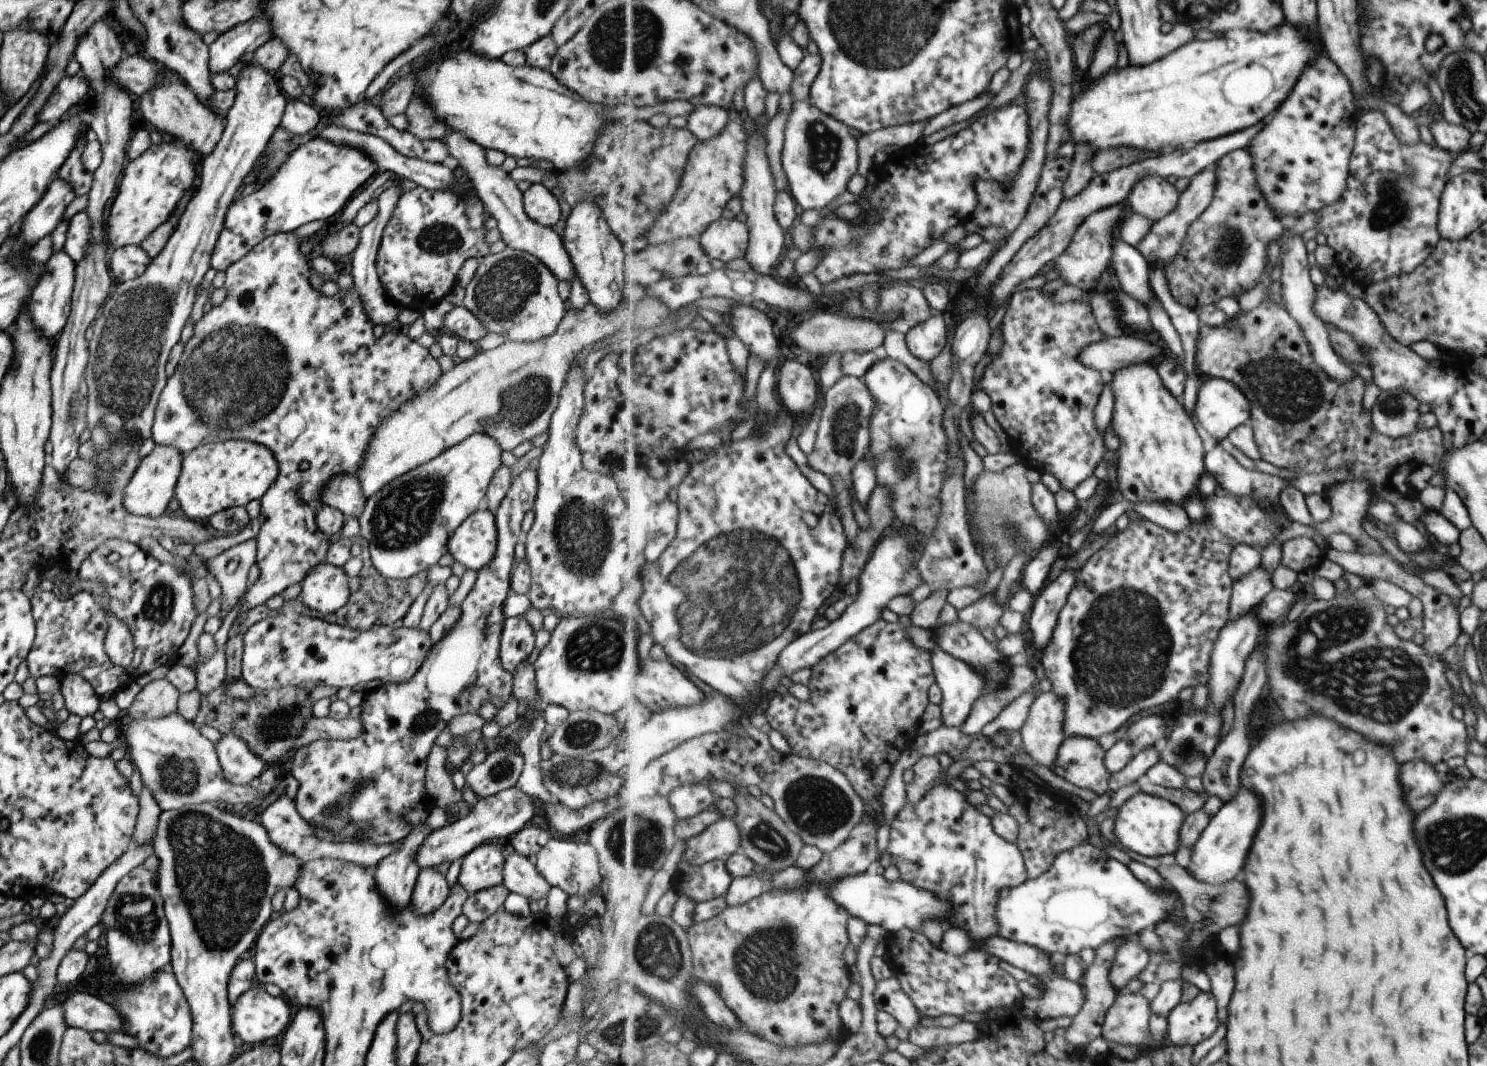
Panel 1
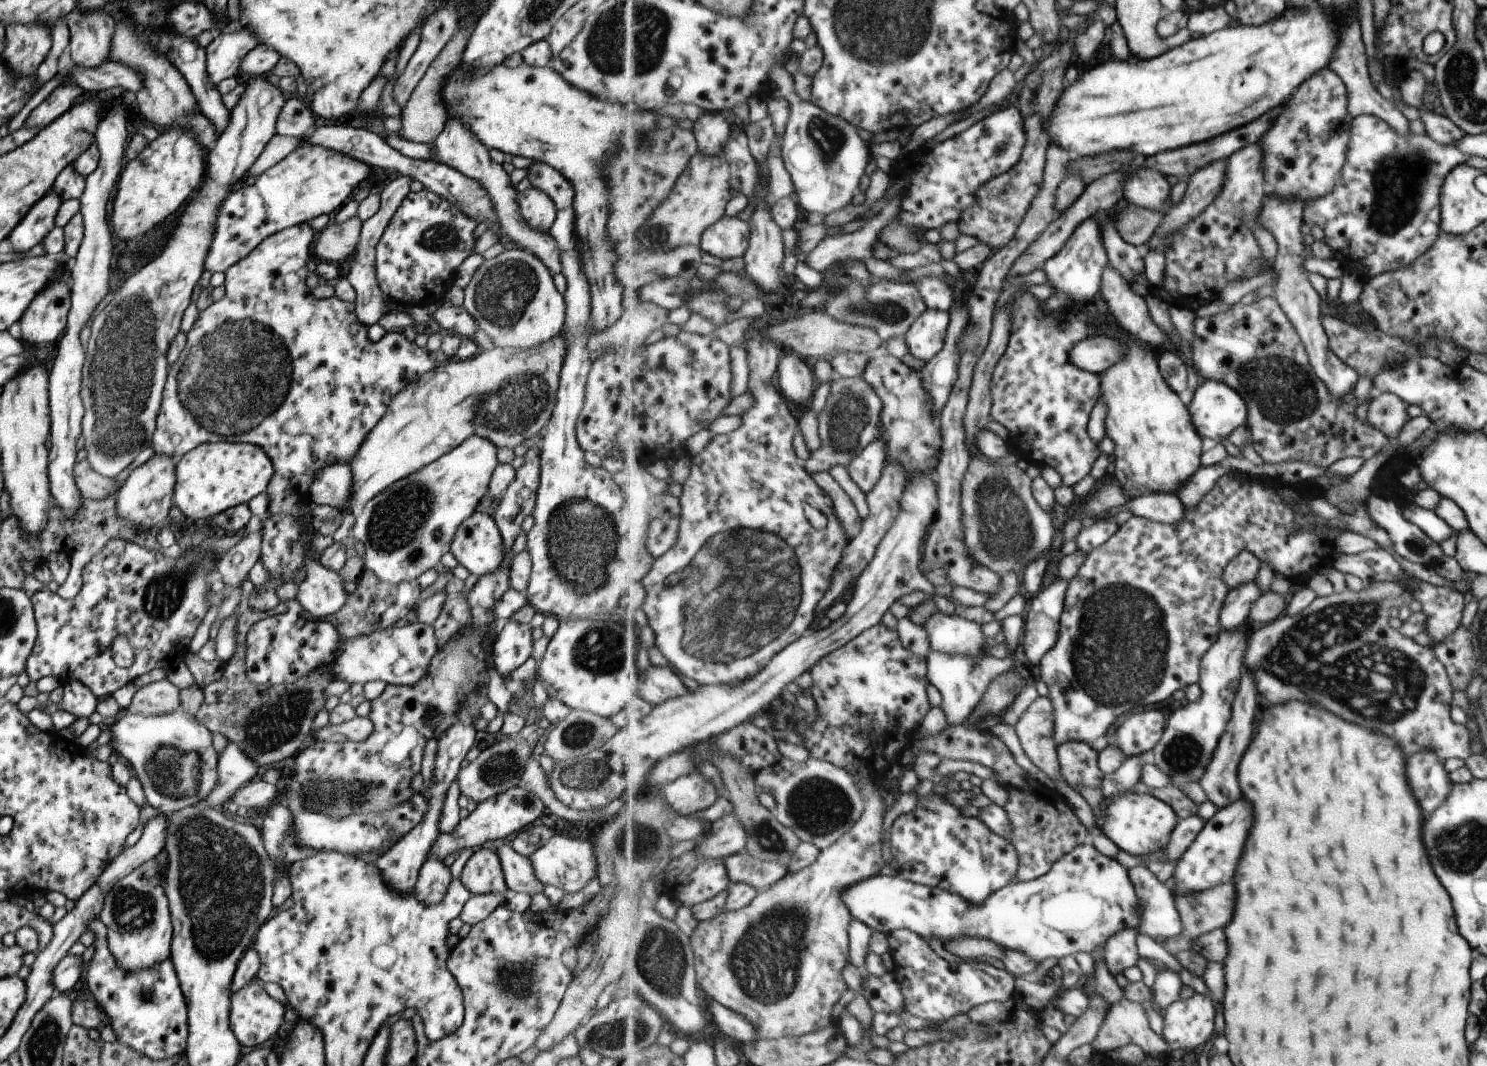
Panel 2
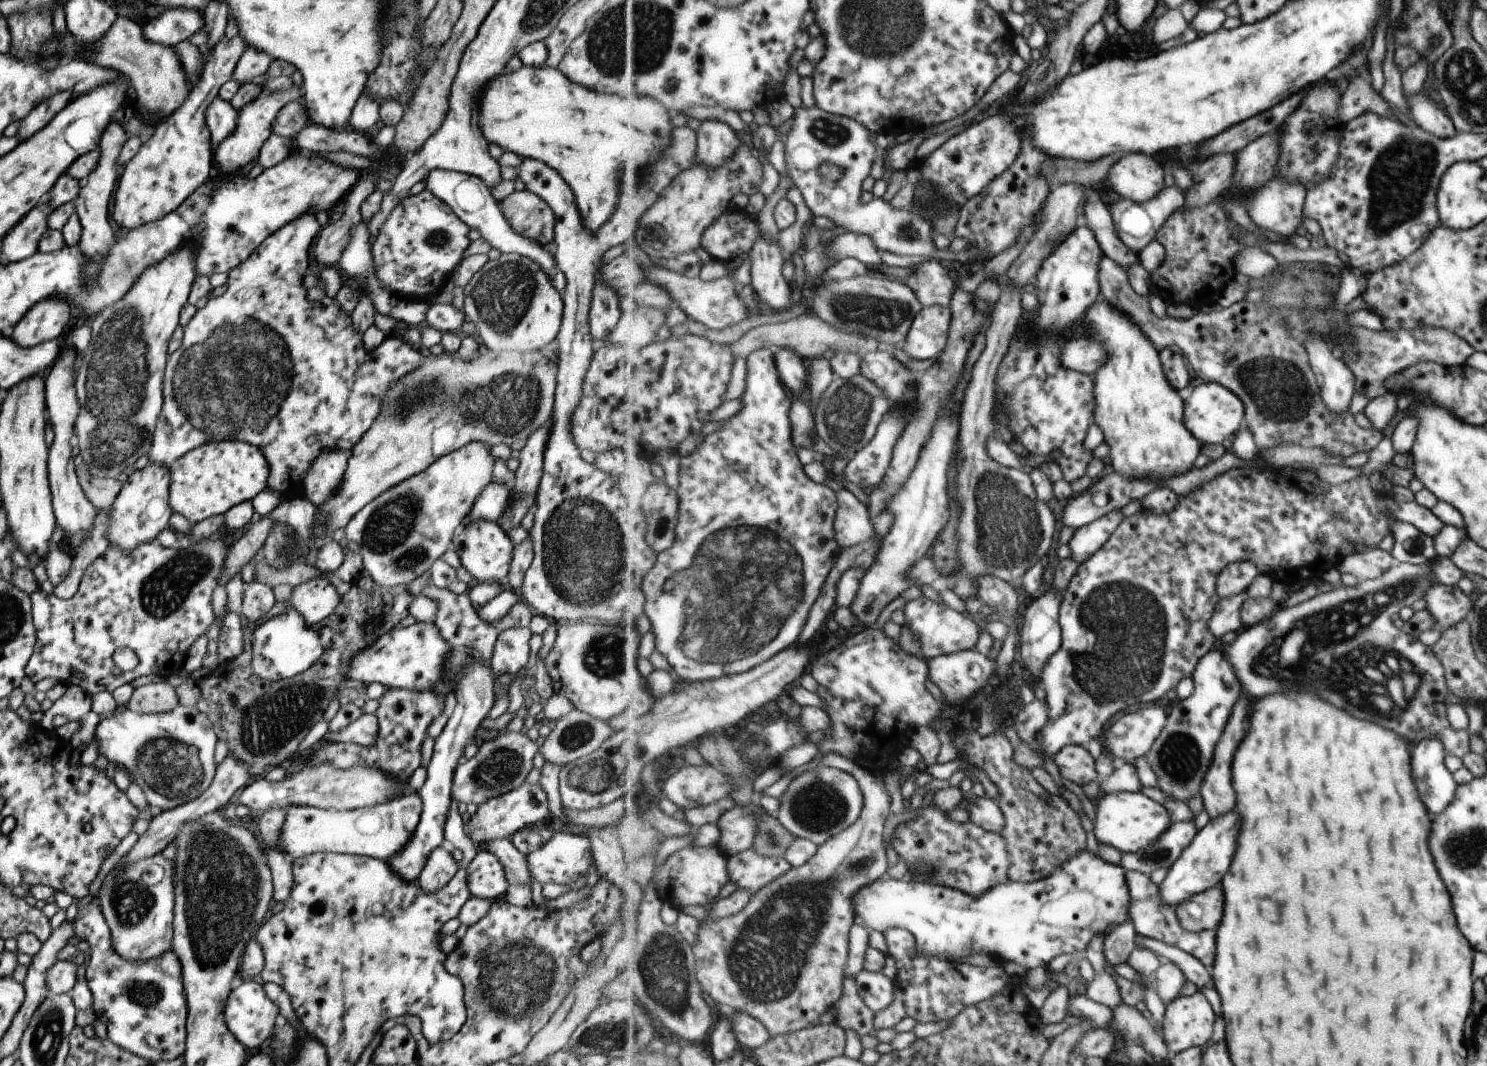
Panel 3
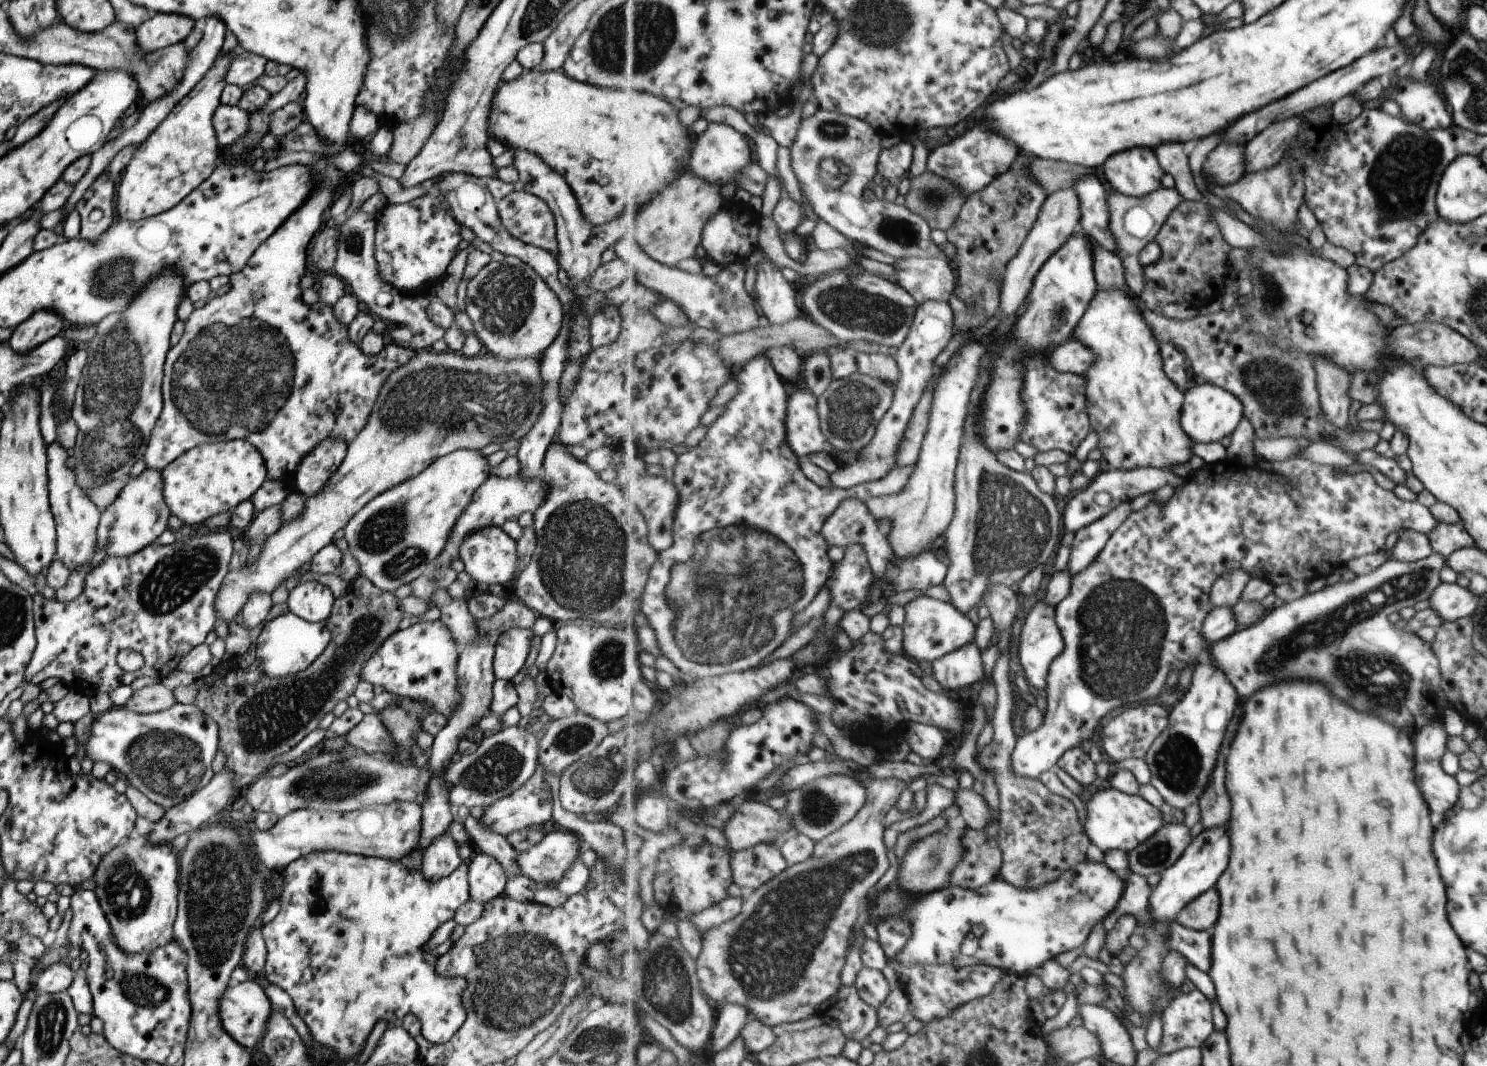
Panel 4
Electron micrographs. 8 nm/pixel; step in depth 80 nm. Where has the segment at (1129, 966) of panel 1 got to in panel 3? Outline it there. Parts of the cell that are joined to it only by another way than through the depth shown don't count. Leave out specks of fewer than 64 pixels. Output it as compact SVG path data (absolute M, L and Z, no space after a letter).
M1127 921L1107 934L1104 940L1104 951L1109 965L1119 966L1129 960L1131 952L1137 948L1135 943L1137 933L1134 923Z

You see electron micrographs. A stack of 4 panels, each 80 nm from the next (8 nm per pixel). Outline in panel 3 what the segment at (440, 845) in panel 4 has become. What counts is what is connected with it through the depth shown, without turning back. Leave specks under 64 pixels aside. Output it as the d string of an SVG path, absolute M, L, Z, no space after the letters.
M443 844L434 848L427 857L421 872L416 878L418 887L424 893L433 893L445 886L458 869L450 855L451 848Z

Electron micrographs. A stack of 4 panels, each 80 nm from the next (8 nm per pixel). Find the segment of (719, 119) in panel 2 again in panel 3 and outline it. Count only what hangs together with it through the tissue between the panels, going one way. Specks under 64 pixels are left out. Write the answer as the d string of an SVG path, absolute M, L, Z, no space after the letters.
M720 120L703 121L696 130L698 151L695 162L720 167L730 161L742 143L735 129Z

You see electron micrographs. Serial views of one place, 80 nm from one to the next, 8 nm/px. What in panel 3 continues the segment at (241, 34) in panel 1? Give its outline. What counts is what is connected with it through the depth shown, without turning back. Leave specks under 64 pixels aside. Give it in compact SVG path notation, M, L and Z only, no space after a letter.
M224 35L210 48L202 64L199 82L190 88L185 102L168 117L159 121L150 138L143 139L137 154L121 166L116 180L115 194L113 194L113 222L119 230L133 230L145 223L163 218L173 212L201 183L205 182L212 173L213 146L210 142L210 132L205 124L204 110L213 97L217 97L219 87L232 78L232 72L237 59L249 48L247 41L237 35L226 38Z

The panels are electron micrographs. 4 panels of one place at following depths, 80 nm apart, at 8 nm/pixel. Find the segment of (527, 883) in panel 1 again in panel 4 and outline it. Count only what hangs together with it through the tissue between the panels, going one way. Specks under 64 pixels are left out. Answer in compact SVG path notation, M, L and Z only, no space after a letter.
M470 814L461 823L475 852L492 856L501 865L505 876L523 875L516 863L518 852L507 842L504 836L483 828L483 825L480 825L479 821L473 819Z

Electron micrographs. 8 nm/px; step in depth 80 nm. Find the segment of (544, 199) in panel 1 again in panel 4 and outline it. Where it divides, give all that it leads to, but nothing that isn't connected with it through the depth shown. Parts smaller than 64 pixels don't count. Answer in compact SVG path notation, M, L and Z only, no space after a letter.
M512 191L496 203L501 224L512 237L556 256L554 218L549 207L527 191Z

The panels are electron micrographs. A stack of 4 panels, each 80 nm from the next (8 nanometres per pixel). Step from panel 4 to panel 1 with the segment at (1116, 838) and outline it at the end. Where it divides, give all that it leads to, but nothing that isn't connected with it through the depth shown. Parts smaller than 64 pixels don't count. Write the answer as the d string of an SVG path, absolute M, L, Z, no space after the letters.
M1139 792L1118 809L1114 832L1127 849L1145 856L1165 856L1177 852L1182 842L1182 827L1186 818L1185 811L1177 803Z

